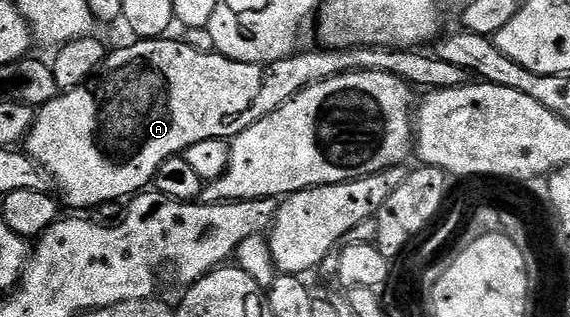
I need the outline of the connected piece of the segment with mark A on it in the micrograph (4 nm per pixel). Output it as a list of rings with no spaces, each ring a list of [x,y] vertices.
[[[136,39],[135,44],[127,44],[116,52],[115,49],[108,51],[106,60],[87,83],[68,92],[60,91],[36,111],[25,141],[25,152],[50,177],[54,187],[55,184],[59,187],[57,196],[63,204],[71,208],[95,208],[110,200],[126,201],[154,181],[161,162],[186,152],[196,142],[205,142],[205,138],[230,141],[254,120],[273,114],[273,110],[310,84],[325,82],[346,72],[384,72],[401,78],[415,90],[453,90],[469,80],[469,74],[461,70],[461,66],[453,66],[434,54],[426,56],[423,50],[360,46],[305,52],[301,56],[292,54],[272,64],[246,64],[225,58],[214,50],[202,52],[182,39],[171,39]]]

